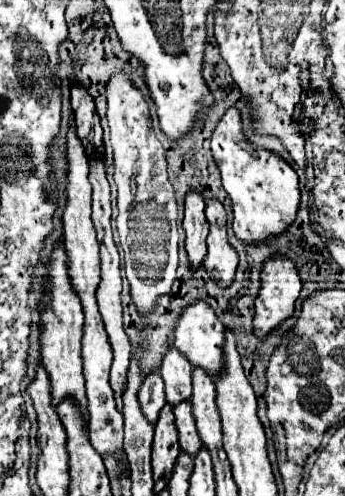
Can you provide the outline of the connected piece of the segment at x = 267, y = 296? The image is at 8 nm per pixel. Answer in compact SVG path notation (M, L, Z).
M273 256L271 260L265 262L265 268L261 272L261 290L255 300L255 316L253 316L253 334L259 340L265 340L269 332L277 330L287 318L293 316L299 292L301 292L301 280L291 260L285 260L283 256Z

